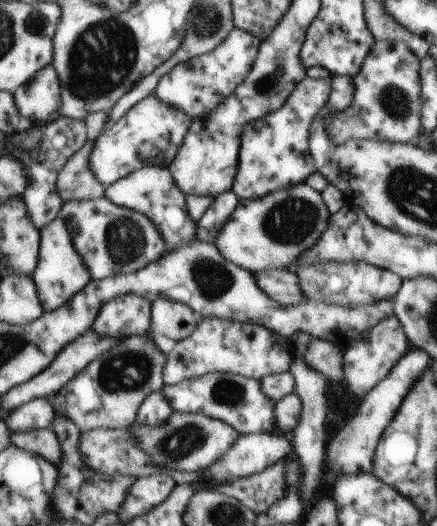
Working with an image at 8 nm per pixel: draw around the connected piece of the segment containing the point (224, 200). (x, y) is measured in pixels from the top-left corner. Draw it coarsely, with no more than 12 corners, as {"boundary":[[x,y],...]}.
{"boundary":[[231,190],[198,221],[197,240],[213,244],[240,200]]}

